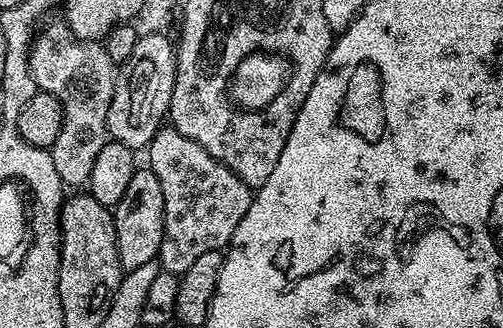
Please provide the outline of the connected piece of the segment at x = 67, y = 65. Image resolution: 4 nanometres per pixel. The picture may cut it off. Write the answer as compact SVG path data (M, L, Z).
M49 23L32 36L29 49L31 77L38 92L53 94L62 106L62 127L51 148L55 173L69 189L81 189L91 177L95 157L109 139L107 109L115 93L115 61L95 39L80 39L68 23Z

